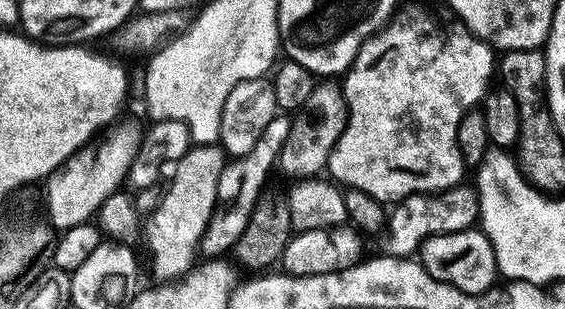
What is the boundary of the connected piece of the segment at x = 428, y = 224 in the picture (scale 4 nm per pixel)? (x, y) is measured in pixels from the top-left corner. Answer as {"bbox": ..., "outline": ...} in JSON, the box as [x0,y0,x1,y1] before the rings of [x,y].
{"bbox":[382,185,479,257],"outline":[[[460,185],[450,191],[430,195],[411,195],[399,200],[390,208],[389,218],[386,220],[387,240],[384,241],[382,250],[396,257],[411,257],[429,237],[468,230],[478,220],[479,197],[474,186],[467,186]]]}

